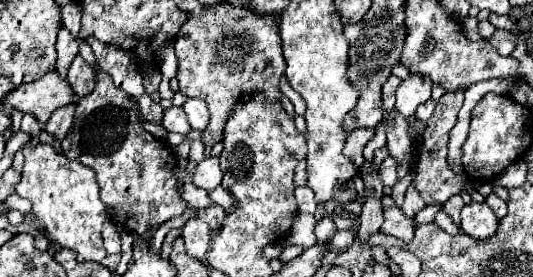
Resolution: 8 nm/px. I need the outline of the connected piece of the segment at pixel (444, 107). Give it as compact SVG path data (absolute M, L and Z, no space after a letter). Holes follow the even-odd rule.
M449 91L445 93L437 105L435 111L431 115L431 119L427 121L427 131L423 135L423 141L419 145L419 163L417 163L417 177L413 181L413 185L417 187L417 191L421 193L421 197L425 199L425 203L445 203L449 197L459 194L467 180L465 174L455 174L449 165L447 165L447 143L449 143L449 131L453 129L453 125L457 123L457 113L463 105L463 93L465 91ZM439 179L439 181L437 181Z

